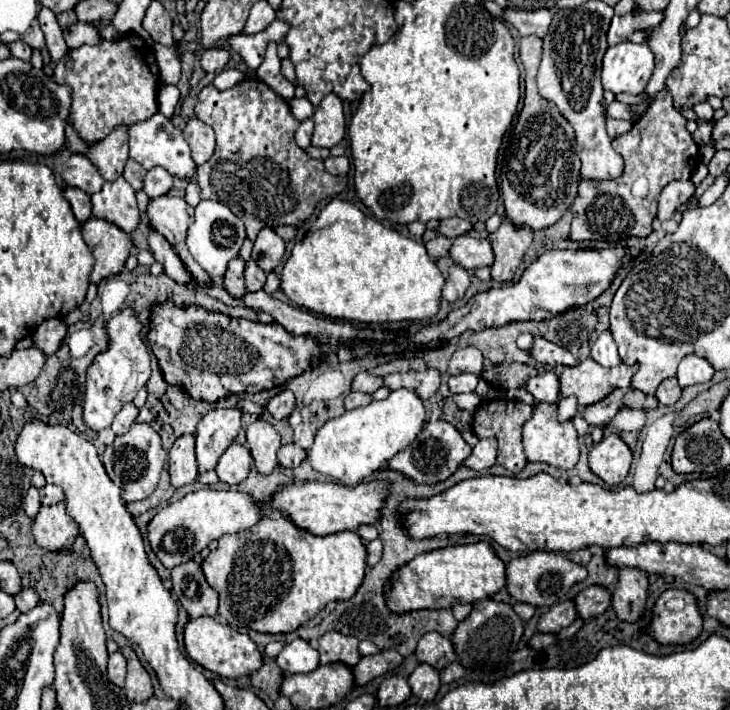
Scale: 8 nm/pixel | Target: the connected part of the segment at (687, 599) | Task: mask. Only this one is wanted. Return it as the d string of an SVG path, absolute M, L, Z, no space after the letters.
M684 589L664 591L652 607L648 635L664 645L690 643L702 631L702 617L692 593Z

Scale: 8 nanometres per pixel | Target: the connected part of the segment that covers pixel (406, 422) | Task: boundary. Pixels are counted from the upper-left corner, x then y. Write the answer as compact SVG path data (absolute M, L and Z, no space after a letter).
M396 389L382 401L350 409L344 415L324 423L316 433L308 459L314 471L334 477L344 485L358 485L416 439L424 427L424 417L426 411L422 399L412 389Z

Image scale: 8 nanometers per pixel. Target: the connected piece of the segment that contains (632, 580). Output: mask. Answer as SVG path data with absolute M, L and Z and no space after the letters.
M620 567L618 583L612 591L612 607L618 619L634 623L646 607L646 591L648 591L648 573L642 569Z

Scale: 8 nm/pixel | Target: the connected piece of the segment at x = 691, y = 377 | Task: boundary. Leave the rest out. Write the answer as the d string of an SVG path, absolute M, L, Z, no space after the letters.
M686 355L680 365L678 365L678 383L680 387L696 385L696 383L706 383L714 375L714 367L710 365L708 359L698 357L698 355Z

